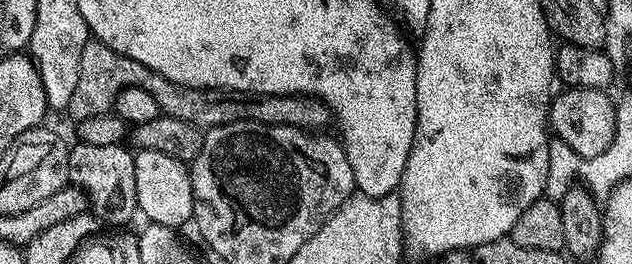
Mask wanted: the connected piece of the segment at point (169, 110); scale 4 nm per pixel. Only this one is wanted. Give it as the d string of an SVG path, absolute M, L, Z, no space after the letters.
M88 39L81 51L77 87L73 87L73 95L69 95L66 116L71 116L72 122L78 123L93 115L112 112L117 95L125 87L141 87L144 91L149 91L149 95L153 95L154 101L157 102L162 116L193 123L193 127L201 131L228 125L234 121L256 121L262 125L292 125L308 131L323 131L326 130L323 128L333 121L333 114L327 104L315 97L232 93L226 89L185 87L165 79L165 75L157 75L157 71L137 63L137 59L129 59L94 39Z

